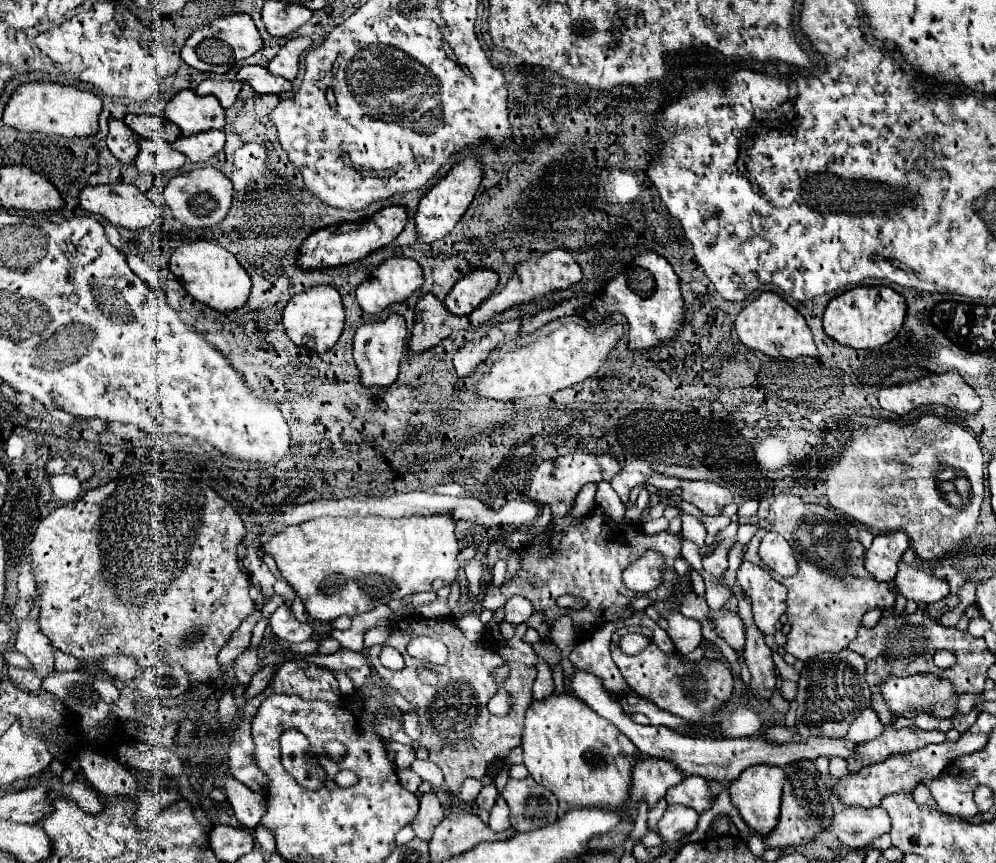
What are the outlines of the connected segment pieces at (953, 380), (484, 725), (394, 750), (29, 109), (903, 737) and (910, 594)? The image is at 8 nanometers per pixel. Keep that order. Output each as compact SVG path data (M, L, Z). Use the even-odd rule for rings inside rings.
M954 369L946 371L946 373L940 373L940 375L926 375L922 379L910 381L910 383L884 387L878 393L878 401L880 401L882 409L888 409L888 411L898 413L898 415L906 415L908 411L912 411L912 409L916 409L920 405L930 405L930 403L946 405L950 409L960 409L960 411L968 411L968 413L976 413L980 409L980 397Z
M406 619L392 623L392 633L386 645L392 645L402 653L406 661L406 667L402 671L390 671L382 667L378 659L382 645L370 647L368 655L370 655L370 663L380 673L380 677L394 691L398 691L408 703L416 707L422 725L422 737L418 739L418 743L430 751L430 761L434 761L442 769L448 789L458 789L466 777L482 779L490 763L506 759L510 749L520 745L524 711L532 703L532 685L536 679L536 667L506 661L494 645L474 643L466 639L466 635L456 627L454 619L434 619L426 623L430 625L420 625L420 627L416 625L416 631L408 631ZM416 635L430 635L434 639L440 639L448 647L448 661L444 665L434 667L440 673L440 681L434 687L418 681L416 669L420 667L420 661L410 657L406 651L406 643ZM504 665L510 669L510 675L504 681L504 689L510 691L512 695L512 713L500 719L486 709L486 703L498 691L498 683L494 681L492 673L496 667L504 667Z
M388 741L386 743L386 751L388 751L390 759L394 761L396 769L406 769L416 761L416 751L414 751L412 745L402 745L402 743Z
M28 81L20 85L8 99L2 121L14 129L28 133L54 133L62 137L86 137L98 131L98 115L102 99L90 91L52 81Z
M886 727L884 733L868 743L858 745L858 753L852 761L848 761L848 771L856 773L860 771L864 765L872 765L872 763L880 763L886 757L894 755L894 753L908 753L908 751L916 751L924 745L930 743L942 743L946 737L940 731L922 731L918 727L904 727L904 729L892 729Z
M898 561L898 573L894 577L898 591L906 599L936 603L950 593L950 583L946 579L936 577L932 571L920 569L906 561Z

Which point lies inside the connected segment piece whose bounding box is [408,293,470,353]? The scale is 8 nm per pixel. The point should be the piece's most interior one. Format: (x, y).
(432, 322)

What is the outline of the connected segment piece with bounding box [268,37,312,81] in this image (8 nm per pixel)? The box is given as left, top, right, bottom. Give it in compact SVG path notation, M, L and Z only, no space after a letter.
M294 37L294 39L290 39L290 41L278 51L278 55L268 63L268 69L270 69L274 75L286 77L288 81L296 79L300 55L302 55L302 51L308 49L310 45L312 45L312 39L310 39L310 37Z

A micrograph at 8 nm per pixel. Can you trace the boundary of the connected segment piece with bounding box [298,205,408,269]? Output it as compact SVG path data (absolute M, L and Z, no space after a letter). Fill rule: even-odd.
M390 205L366 219L336 223L328 229L318 229L316 233L312 233L308 237L308 241L304 241L304 245L298 253L298 265L304 269L322 269L322 267L338 267L338 265L358 261L358 259L366 257L368 253L394 241L402 233L406 221L408 221L406 207L404 205Z

